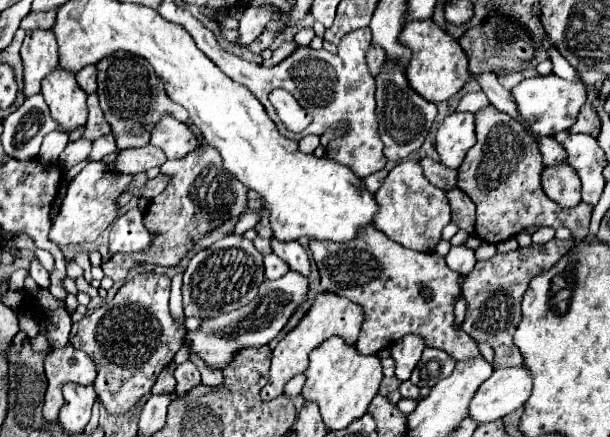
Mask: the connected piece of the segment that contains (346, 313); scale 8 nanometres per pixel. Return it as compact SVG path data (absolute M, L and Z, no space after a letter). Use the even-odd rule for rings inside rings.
M318 294L316 296L316 302L314 306L310 308L310 312L302 318L302 322L296 326L296 330L292 330L284 340L278 342L278 346L274 348L272 352L272 368L270 368L270 382L262 388L260 396L262 400L272 400L276 396L282 394L284 390L284 384L296 376L296 374L302 374L306 368L308 368L308 354L318 348L324 340L332 338L332 336L340 336L344 338L346 344L356 344L356 338L358 338L358 332L360 332L360 326L362 326L362 320L364 320L364 314L362 314L362 308L358 308L358 304L352 304L350 300L346 298L340 298L340 296L334 296L334 294Z

